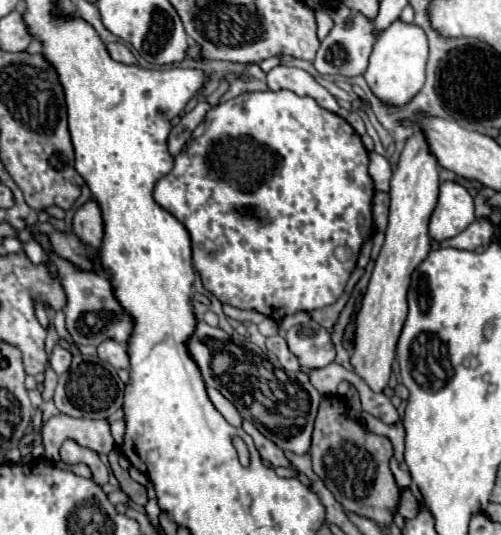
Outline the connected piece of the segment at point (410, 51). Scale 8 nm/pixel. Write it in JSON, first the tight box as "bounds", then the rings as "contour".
{"bounds":[364,19,428,105],"contour":[[[396,19],[394,23],[388,25],[388,29],[382,31],[380,39],[374,43],[370,65],[364,73],[364,79],[374,91],[374,95],[380,97],[384,103],[404,105],[424,85],[426,59],[428,59],[428,37],[424,35],[424,29],[416,27],[416,23],[404,23],[402,19]]]}

